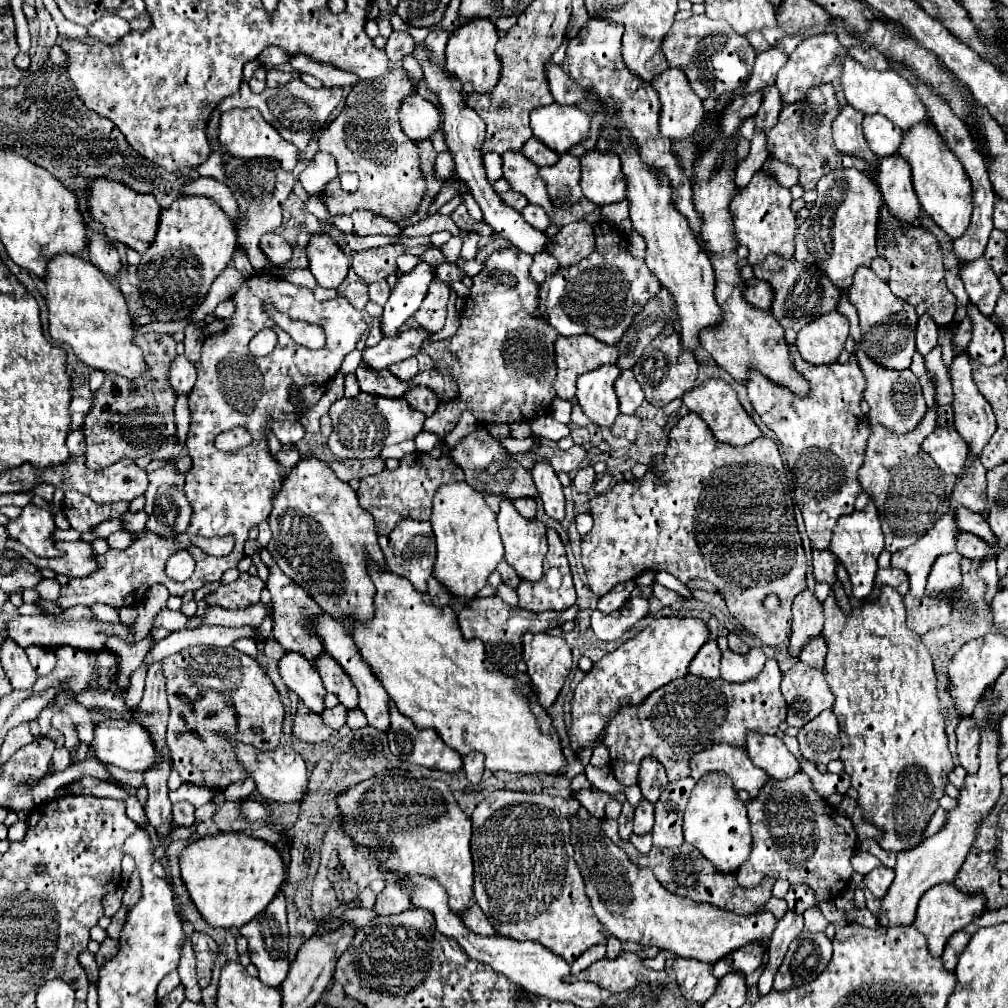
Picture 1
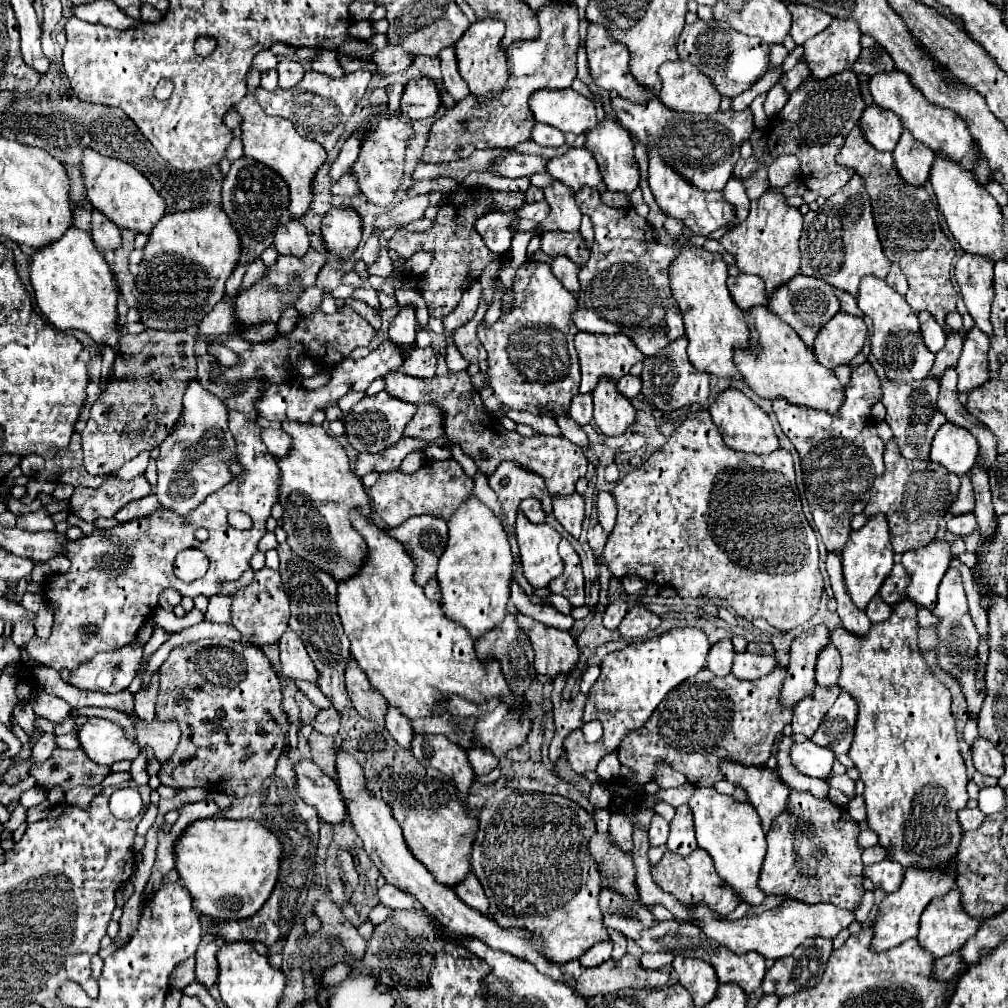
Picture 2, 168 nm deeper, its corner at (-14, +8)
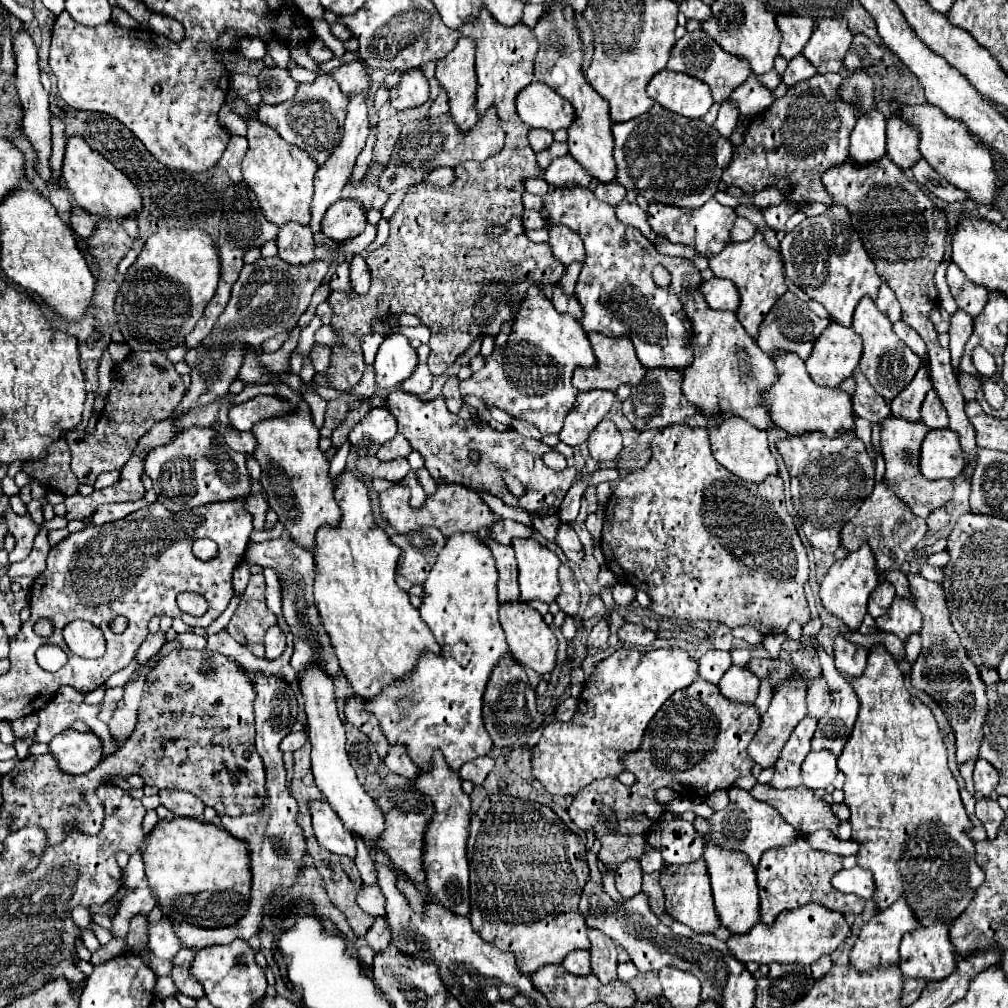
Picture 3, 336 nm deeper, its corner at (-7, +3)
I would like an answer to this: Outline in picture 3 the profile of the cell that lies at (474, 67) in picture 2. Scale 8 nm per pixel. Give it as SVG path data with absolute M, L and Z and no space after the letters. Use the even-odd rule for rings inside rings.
M461 37L455 49L439 59L435 69L435 79L439 81L441 89L445 89L449 99L449 115L459 127L459 131L471 131L471 127L477 123L477 109L475 109L475 95L477 95L477 79L475 79L475 43L473 39Z

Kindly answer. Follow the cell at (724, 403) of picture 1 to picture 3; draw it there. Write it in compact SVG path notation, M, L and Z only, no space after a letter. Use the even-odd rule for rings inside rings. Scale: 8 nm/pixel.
M727 417L721 421L719 427L709 427L709 439L711 439L713 457L717 459L717 463L721 463L727 471L737 475L739 479L749 483L761 483L765 477L777 473L777 461L769 451L767 433L759 431L751 423L737 417Z

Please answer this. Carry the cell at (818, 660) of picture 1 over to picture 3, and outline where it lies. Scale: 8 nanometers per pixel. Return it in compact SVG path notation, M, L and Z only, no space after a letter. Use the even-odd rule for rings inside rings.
M823 675L811 679L811 685L807 687L807 715L821 719L831 705L831 695L829 687Z

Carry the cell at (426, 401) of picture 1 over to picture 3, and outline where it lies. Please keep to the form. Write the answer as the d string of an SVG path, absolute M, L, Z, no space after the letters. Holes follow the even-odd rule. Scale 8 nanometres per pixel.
M397 433L391 441L387 441L379 451L377 451L377 459L379 461L389 461L389 459L395 459L395 457L407 457L411 453L411 445L407 443L407 439Z

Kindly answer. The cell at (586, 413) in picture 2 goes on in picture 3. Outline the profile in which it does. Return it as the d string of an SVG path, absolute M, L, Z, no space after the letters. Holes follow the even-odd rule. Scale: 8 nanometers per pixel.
M587 391L579 393L571 413L565 417L565 425L559 439L569 447L581 447L589 433L605 419L615 401L613 391Z

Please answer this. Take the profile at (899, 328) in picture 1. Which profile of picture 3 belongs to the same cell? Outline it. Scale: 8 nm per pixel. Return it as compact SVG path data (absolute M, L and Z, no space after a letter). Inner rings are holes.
M863 297L859 301L853 313L853 329L863 339L863 357L859 363L859 371L867 377L871 387L887 401L893 401L895 395L899 395L899 391L903 391L911 383L921 367L921 357L917 357L901 339L897 339L891 327L891 321L875 307L873 299Z

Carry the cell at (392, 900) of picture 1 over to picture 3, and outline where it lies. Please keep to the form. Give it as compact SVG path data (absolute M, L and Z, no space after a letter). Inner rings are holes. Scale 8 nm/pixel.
M363 885L359 889L355 901L365 913L369 913L373 917L379 917L379 915L383 917L385 915L385 899L383 899L383 893L379 891L377 885Z

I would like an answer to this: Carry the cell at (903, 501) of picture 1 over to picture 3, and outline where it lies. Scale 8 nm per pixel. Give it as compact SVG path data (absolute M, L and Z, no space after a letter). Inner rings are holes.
M877 483L873 493L865 499L859 513L841 529L841 547L845 551L857 551L861 543L867 543L875 557L875 569L879 573L899 569L903 561L909 561L915 547L925 539L927 525L911 513L911 509L891 491L885 483Z

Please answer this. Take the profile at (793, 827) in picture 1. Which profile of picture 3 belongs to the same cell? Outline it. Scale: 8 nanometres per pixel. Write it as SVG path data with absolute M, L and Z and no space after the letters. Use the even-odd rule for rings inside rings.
M801 835L787 847L765 851L763 859L755 871L757 873L757 885L759 885L759 899L761 899L761 921L765 925L769 925L771 921L777 919L777 915L781 911L795 909L795 907L801 907L801 905L811 903L811 901L821 903L827 909L839 911L839 913L847 913L847 911L861 913L861 909L865 905L863 899L833 889L831 877L839 869L841 869L841 857L839 855L831 855L831 853L811 849L811 845Z

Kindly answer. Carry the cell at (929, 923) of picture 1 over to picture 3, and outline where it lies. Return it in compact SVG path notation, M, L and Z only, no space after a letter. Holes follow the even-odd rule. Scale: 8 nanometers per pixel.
M935 923L931 927L917 927L915 931L907 933L901 941L901 953L899 955L901 955L901 961L899 961L901 975L905 979L923 979L927 985L933 981L941 981L941 979L949 977L957 967L955 947L949 941L945 923Z

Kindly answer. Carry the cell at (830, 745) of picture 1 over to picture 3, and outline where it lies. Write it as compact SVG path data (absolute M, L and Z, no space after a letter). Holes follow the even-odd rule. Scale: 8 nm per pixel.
M809 641L809 643L813 643L813 647L815 647L817 655L819 655L819 661L821 661L821 667L823 667L823 677L825 677L827 683L829 683L829 691L831 691L831 699L833 699L833 703L831 703L827 715L825 715L823 719L819 719L819 723L817 723L817 731L815 731L815 735L813 735L813 749L815 749L815 751L827 749L827 751L831 751L833 755L839 755L839 753L843 751L843 745L847 743L851 731L853 731L855 721L857 721L859 699L857 699L857 695L855 695L851 683L849 683L847 679L843 679L843 675L839 675L839 671L835 669L833 657L829 657L817 641Z

